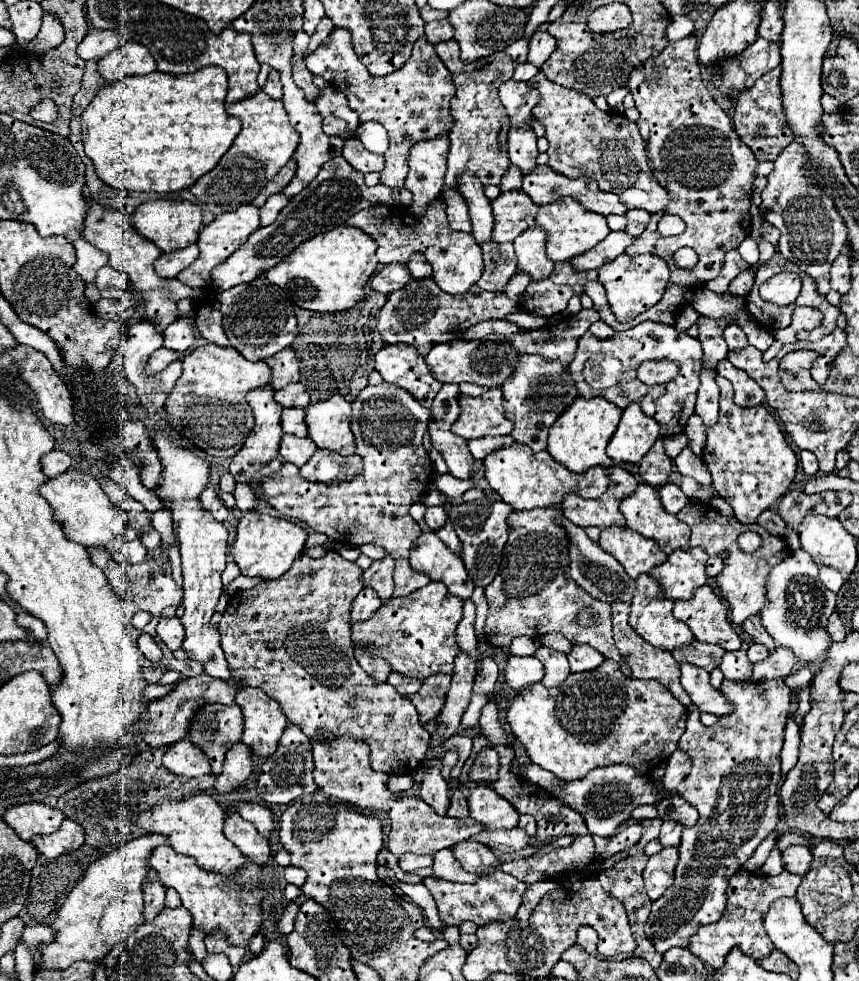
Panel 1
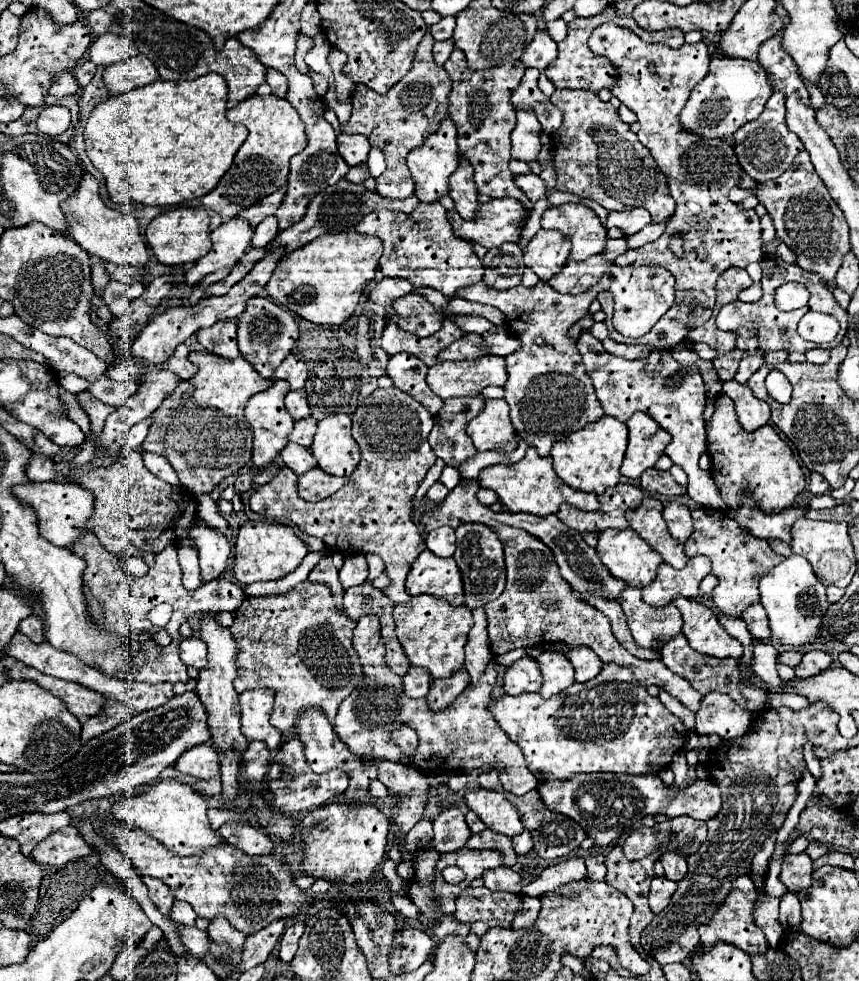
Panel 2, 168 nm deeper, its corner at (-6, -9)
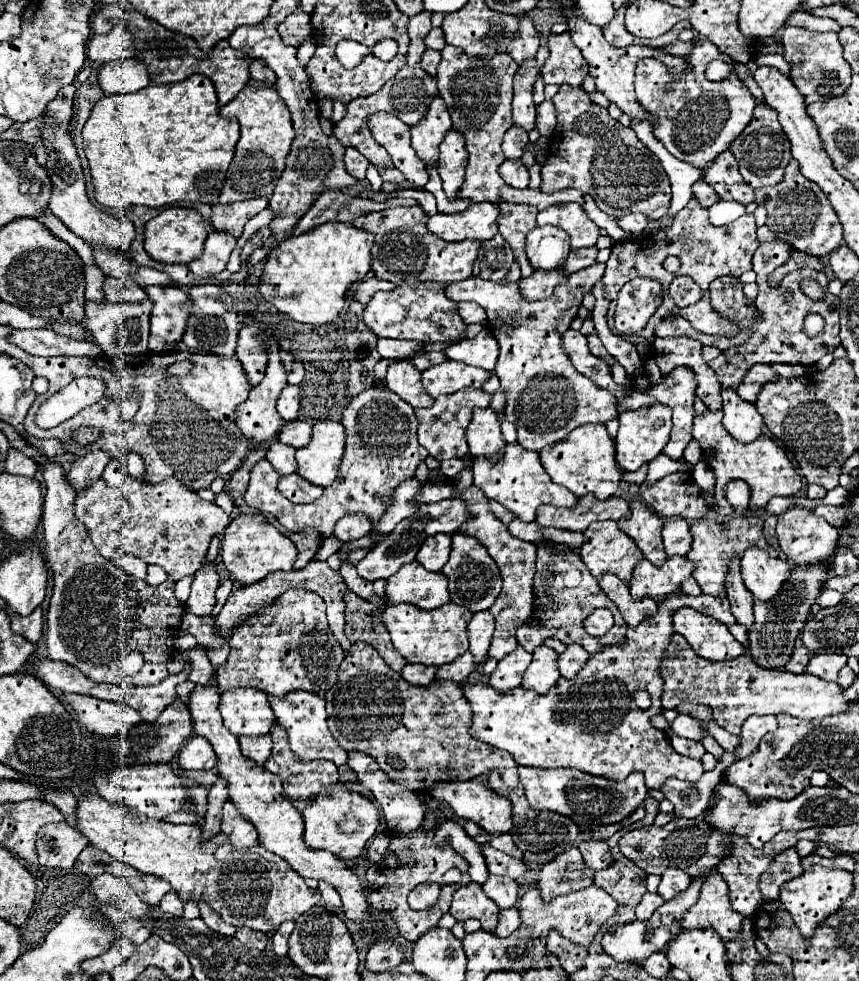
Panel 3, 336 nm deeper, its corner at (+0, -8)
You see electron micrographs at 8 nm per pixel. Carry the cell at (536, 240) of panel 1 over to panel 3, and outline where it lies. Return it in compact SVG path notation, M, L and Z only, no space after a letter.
M542 226L526 236L526 254L534 270L560 268L570 252L570 240L562 228Z

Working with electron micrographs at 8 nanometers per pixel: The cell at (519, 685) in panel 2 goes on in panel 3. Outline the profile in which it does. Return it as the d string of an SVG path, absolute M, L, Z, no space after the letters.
M518 646L514 652L504 656L496 670L490 674L490 686L498 692L508 692L512 688L518 688L522 684L522 674L528 668L532 660L532 654L526 652L522 646Z

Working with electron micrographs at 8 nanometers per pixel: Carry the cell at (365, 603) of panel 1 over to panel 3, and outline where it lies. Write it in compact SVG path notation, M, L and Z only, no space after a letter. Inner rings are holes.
M364 642L352 644L348 656L342 660L338 668L338 682L326 692L326 712L328 712L328 728L338 744L346 750L358 750L374 760L378 760L382 772L390 776L390 780L398 784L406 784L406 788L416 792L426 792L434 782L464 782L470 778L478 778L488 770L500 770L504 784L514 788L518 784L518 768L514 758L506 750L498 750L490 744L484 744L472 736L468 736L468 728L472 722L472 710L468 700L464 698L462 686L454 682L430 682L428 686L410 686L398 672L394 672L374 648ZM388 754L396 754L404 760L404 770L394 770L388 762Z

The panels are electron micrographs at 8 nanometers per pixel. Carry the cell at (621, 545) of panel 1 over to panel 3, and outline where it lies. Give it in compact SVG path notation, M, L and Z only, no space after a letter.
M594 522L584 532L584 542L580 546L580 558L594 578L610 572L620 580L628 582L632 578L634 566L644 558L640 548L618 530L616 522Z

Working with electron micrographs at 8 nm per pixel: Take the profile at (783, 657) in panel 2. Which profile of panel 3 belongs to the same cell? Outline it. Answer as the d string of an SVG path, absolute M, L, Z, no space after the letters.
M798 646L798 648L794 650L794 654L792 654L786 670L788 670L788 672L794 672L794 674L802 674L802 672L806 672L808 660L810 660L810 652L808 652L804 646Z

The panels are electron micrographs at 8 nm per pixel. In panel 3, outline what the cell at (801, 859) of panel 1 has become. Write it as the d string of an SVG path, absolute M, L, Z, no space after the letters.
M796 848L782 850L770 864L770 868L760 876L760 890L764 900L776 900L780 888L792 878L802 874L802 864Z

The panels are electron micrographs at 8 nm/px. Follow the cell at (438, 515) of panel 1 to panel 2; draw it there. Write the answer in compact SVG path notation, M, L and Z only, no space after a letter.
M448 527L434 529L426 535L426 547L438 557L452 557L456 549L456 531Z

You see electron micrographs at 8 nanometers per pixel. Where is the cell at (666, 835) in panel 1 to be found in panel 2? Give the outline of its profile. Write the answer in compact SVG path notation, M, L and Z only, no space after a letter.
M664 853L664 857L660 857L666 877L680 881L686 875L686 857L680 857L680 853Z

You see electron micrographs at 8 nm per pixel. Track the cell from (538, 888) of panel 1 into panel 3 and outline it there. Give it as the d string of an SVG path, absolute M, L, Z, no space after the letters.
M516 908L502 910L500 912L500 922L498 922L494 934L500 936L500 938L506 938L506 936L510 936L518 928L518 924L520 924L520 914L518 914Z

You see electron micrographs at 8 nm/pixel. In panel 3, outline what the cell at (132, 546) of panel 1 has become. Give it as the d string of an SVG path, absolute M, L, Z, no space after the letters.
M124 554L122 558L114 560L114 564L116 564L118 568L122 568L124 572L136 576L136 578L142 578L142 580L146 578L146 564L144 564L140 558L132 556L132 554Z

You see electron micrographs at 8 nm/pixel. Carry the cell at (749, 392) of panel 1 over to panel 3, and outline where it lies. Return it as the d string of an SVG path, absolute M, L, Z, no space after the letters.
M722 390L724 400L724 418L722 426L740 442L754 442L762 434L764 420L758 414L756 406L744 402L734 390Z

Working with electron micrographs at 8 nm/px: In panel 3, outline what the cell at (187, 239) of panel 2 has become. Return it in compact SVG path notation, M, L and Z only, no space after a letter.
M168 208L154 216L146 224L146 238L144 238L144 248L154 258L156 262L164 264L188 264L194 258L200 256L204 248L204 240L208 238L206 232L206 220L202 218L200 212L190 210L190 208Z

